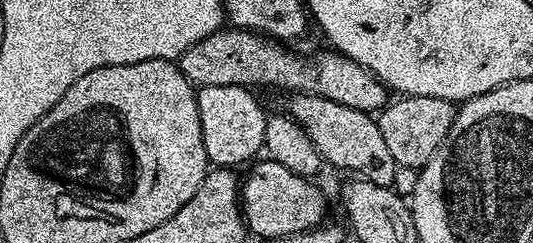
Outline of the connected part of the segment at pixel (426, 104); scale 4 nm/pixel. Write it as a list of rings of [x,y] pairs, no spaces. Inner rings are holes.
[[[406,96],[386,103],[376,117],[379,131],[387,141],[391,150],[391,158],[395,158],[398,168],[415,168],[420,170],[426,162],[439,150],[439,146],[447,138],[451,126],[457,117],[458,105],[452,99],[423,98],[422,96]]]

